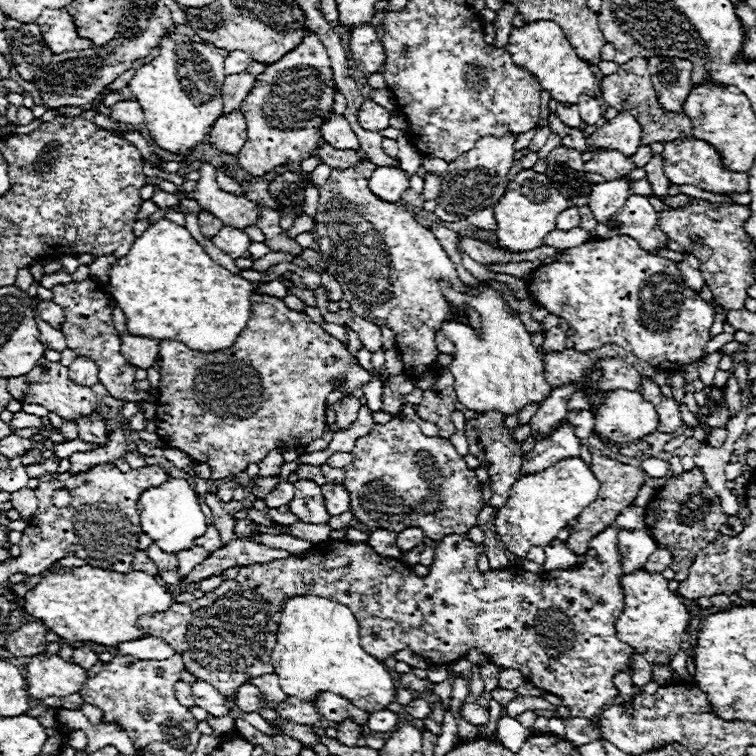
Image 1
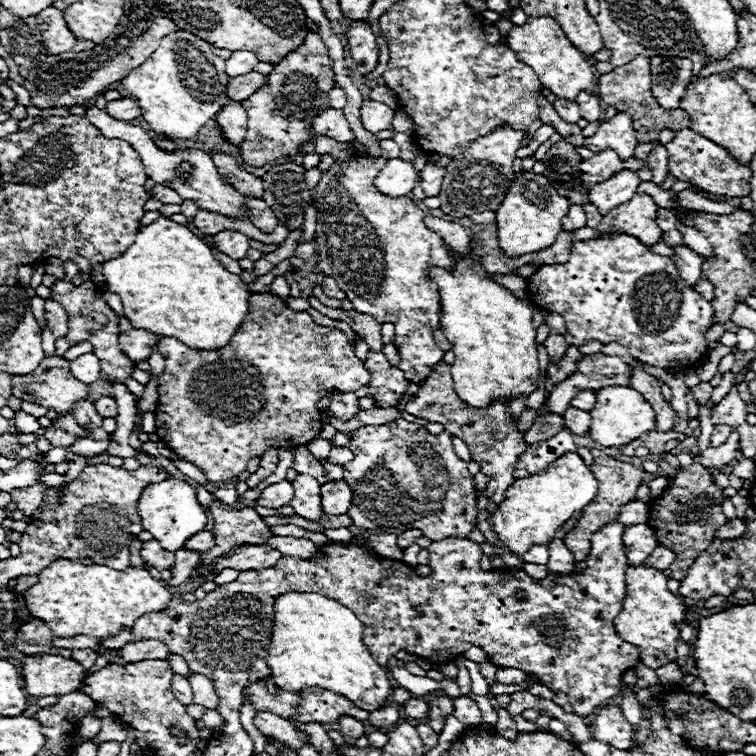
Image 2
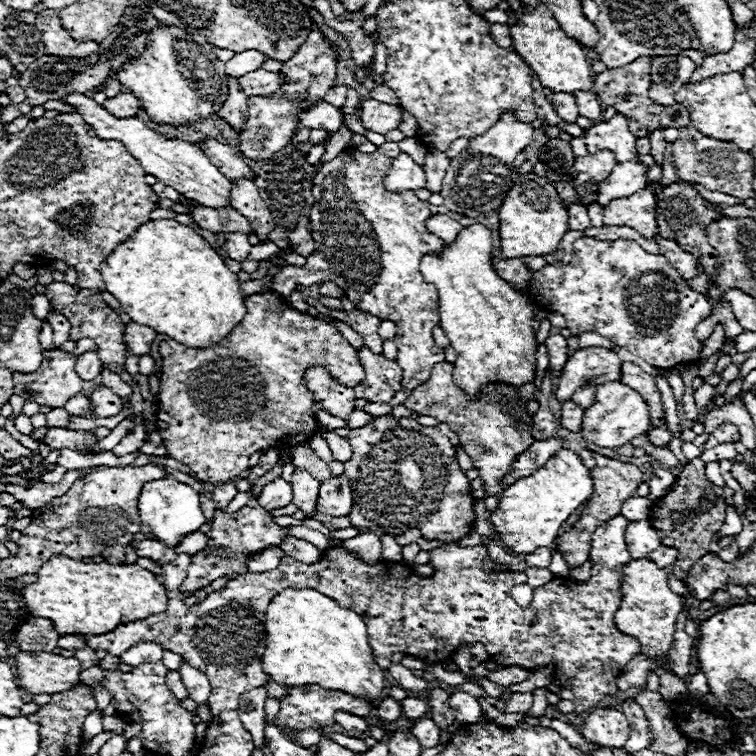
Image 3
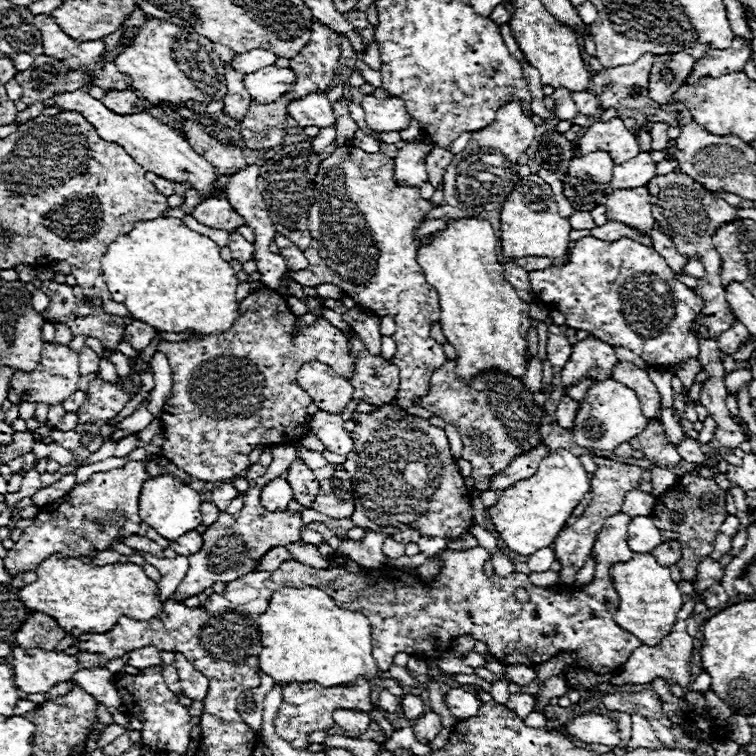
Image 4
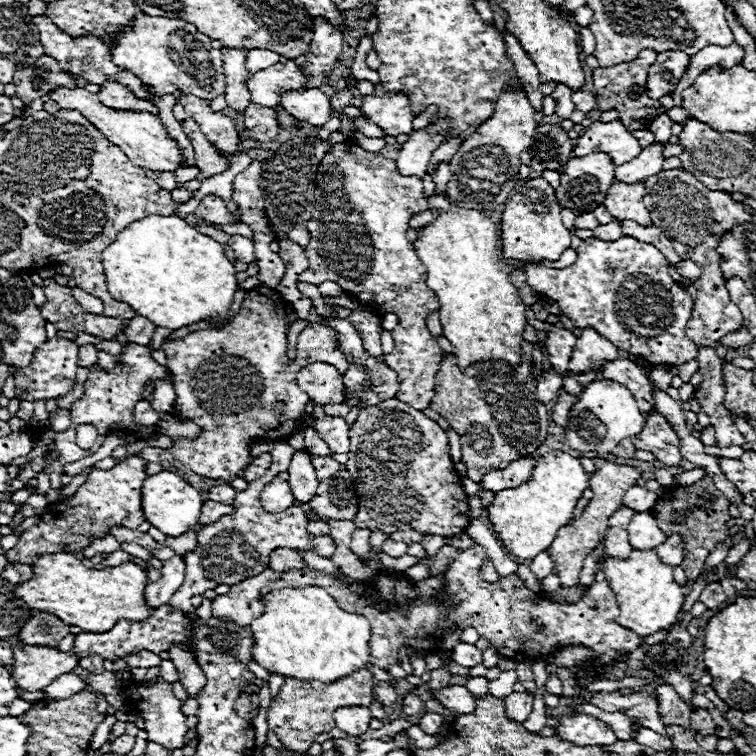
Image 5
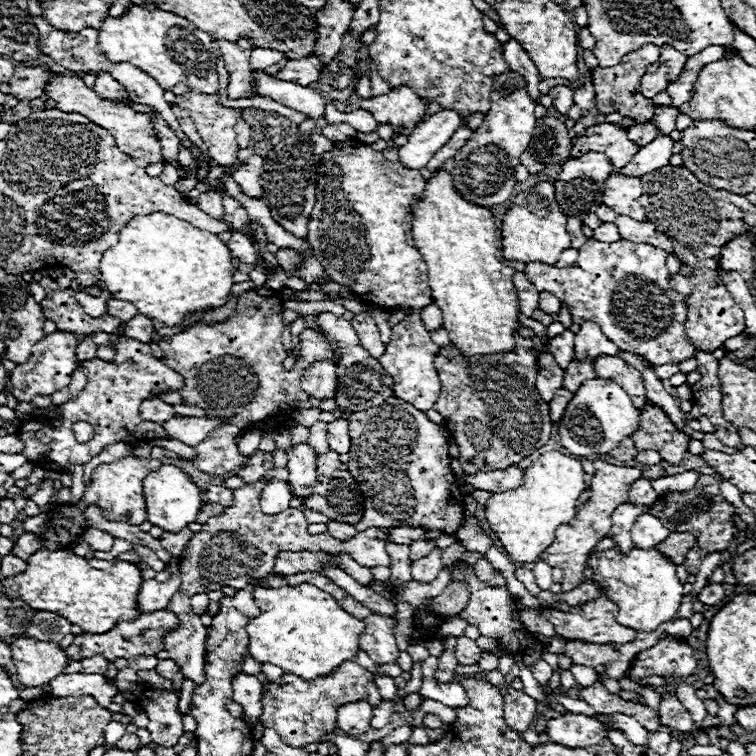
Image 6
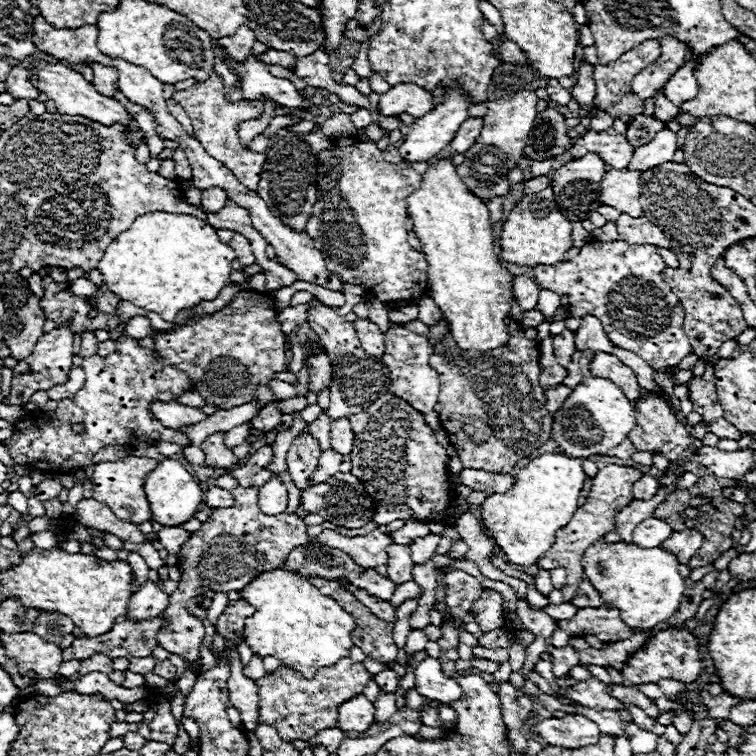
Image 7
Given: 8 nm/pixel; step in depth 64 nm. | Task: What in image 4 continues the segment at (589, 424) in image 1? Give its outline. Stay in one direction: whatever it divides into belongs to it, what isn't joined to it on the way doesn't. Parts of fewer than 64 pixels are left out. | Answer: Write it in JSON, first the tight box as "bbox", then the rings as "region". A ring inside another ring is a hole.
{"bbox":[556,396,580,430],"region":[[[564,396],[560,400],[558,408],[556,408],[556,422],[558,422],[558,426],[562,426],[566,430],[572,430],[576,414],[578,414],[578,408],[580,408],[580,404],[576,400],[572,400],[570,396]]]}

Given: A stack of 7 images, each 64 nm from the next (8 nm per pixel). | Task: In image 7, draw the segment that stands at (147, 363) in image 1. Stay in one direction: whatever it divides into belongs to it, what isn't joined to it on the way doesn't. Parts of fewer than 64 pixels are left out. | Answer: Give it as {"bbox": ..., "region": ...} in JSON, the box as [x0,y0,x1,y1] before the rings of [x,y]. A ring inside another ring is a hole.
{"bbox":[124,316,152,340],"region":[[[134,316],[128,320],[126,328],[124,328],[124,334],[130,336],[130,338],[136,338],[136,340],[142,340],[146,336],[152,336],[152,326],[150,326],[150,320],[146,316]]]}

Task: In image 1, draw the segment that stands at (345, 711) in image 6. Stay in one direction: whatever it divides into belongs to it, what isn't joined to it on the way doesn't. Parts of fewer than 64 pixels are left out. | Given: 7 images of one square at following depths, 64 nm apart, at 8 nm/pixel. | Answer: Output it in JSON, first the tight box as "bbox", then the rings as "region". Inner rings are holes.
{"bbox":[336,720,360,746],"region":[[[344,720],[344,722],[340,722],[336,728],[338,728],[336,740],[338,740],[340,744],[356,746],[356,740],[360,738],[360,726],[358,726],[358,724],[354,724],[352,720]]]}

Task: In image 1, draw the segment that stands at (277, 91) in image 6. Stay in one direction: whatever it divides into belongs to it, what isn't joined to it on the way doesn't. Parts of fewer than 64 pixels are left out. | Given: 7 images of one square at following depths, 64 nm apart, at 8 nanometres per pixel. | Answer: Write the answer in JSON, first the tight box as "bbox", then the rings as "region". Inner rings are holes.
{"bbox":[320,114,360,150],"region":[[[330,114],[330,118],[322,124],[320,132],[322,140],[334,146],[336,150],[360,150],[360,142],[344,116]]]}

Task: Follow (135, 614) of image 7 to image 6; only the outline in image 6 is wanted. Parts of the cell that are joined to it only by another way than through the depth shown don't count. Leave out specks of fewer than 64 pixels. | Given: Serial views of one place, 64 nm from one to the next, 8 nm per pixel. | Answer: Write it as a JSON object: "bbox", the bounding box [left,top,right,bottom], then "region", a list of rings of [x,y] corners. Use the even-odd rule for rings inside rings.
{"bbox":[138,558,182,612],"region":[[[174,558],[166,570],[170,572],[170,578],[166,582],[156,582],[156,580],[144,580],[140,594],[138,594],[138,604],[140,610],[146,612],[154,612],[154,610],[162,610],[168,606],[170,598],[178,592],[180,582],[182,582],[182,574],[180,574],[180,566],[178,566],[178,558]]]}

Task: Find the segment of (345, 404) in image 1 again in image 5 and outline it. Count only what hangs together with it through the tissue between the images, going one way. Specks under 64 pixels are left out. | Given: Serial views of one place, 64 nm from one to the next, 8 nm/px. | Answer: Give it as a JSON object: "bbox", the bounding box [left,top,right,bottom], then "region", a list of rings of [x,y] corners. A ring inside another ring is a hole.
{"bbox":[298,364,346,406],"region":[[[308,364],[298,372],[298,386],[320,406],[346,402],[346,386],[338,370],[330,364]]]}

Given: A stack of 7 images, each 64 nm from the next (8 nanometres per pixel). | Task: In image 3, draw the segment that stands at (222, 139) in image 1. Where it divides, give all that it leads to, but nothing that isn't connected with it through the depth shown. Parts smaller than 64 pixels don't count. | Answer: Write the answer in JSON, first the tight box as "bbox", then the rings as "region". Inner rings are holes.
{"bbox":[216,78,248,132],"region":[[[230,78],[228,88],[230,88],[230,94],[228,94],[226,102],[222,104],[222,108],[216,114],[226,124],[230,124],[236,132],[240,132],[242,126],[244,126],[244,122],[248,120],[248,96],[240,90],[236,78]]]}

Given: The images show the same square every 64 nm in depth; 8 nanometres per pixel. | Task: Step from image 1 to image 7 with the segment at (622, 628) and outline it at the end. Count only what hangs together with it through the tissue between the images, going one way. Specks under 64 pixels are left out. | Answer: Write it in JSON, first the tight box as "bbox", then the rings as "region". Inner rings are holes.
{"bbox":[582,540,684,630],"region":[[[598,540],[586,550],[582,562],[588,582],[600,592],[606,604],[618,608],[622,622],[634,630],[652,630],[674,616],[680,606],[684,594],[684,578],[678,572],[680,562],[662,548],[640,548],[624,542],[604,544]]]}

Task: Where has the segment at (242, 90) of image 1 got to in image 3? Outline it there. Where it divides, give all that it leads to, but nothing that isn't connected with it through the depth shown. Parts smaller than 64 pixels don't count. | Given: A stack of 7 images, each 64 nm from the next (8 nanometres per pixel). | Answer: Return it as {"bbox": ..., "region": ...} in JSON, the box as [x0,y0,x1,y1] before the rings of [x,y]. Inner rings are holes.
{"bbox":[238,68,282,96],"region":[[[260,68],[260,70],[240,76],[238,82],[244,94],[248,96],[272,96],[280,88],[282,78],[278,72],[266,72]]]}

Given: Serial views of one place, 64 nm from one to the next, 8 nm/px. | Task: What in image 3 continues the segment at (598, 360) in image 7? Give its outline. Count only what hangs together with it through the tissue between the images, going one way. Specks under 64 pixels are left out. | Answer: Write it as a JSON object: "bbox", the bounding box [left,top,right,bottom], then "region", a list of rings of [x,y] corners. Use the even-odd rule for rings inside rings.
{"bbox":[622,362,666,428],"region":[[[624,362],[622,382],[632,386],[636,392],[640,392],[640,396],[648,402],[650,416],[652,416],[652,426],[654,428],[666,426],[666,422],[664,422],[664,408],[662,408],[662,396],[660,396],[660,390],[656,386],[656,380],[650,374],[642,372],[636,364]]]}

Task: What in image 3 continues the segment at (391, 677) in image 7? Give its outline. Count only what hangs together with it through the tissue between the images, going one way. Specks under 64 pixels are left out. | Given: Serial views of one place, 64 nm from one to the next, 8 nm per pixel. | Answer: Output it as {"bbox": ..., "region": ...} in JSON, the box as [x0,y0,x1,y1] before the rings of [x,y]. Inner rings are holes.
{"bbox":[376,696,402,724],"region":[[[386,696],[386,698],[382,700],[382,704],[378,706],[378,710],[376,710],[376,716],[378,716],[384,724],[388,724],[388,722],[398,720],[398,718],[400,718],[400,712],[402,712],[400,704],[398,704],[394,698]]]}

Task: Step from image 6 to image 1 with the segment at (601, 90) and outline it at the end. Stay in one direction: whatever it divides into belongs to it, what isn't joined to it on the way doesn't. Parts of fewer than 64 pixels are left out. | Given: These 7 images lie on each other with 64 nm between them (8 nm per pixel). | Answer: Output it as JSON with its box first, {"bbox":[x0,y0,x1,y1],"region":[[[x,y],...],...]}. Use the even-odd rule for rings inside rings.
{"bbox":[600,58,694,146],"region":[[[632,58],[632,62],[626,62],[624,66],[620,66],[620,70],[616,74],[604,76],[600,82],[600,90],[602,90],[602,100],[616,108],[616,110],[628,110],[642,126],[642,138],[640,142],[644,146],[652,144],[652,142],[674,142],[680,138],[688,138],[694,134],[692,130],[692,120],[686,114],[676,114],[670,110],[664,110],[658,104],[658,98],[654,94],[654,86],[650,80],[650,72],[648,72],[648,62],[646,58]]]}

